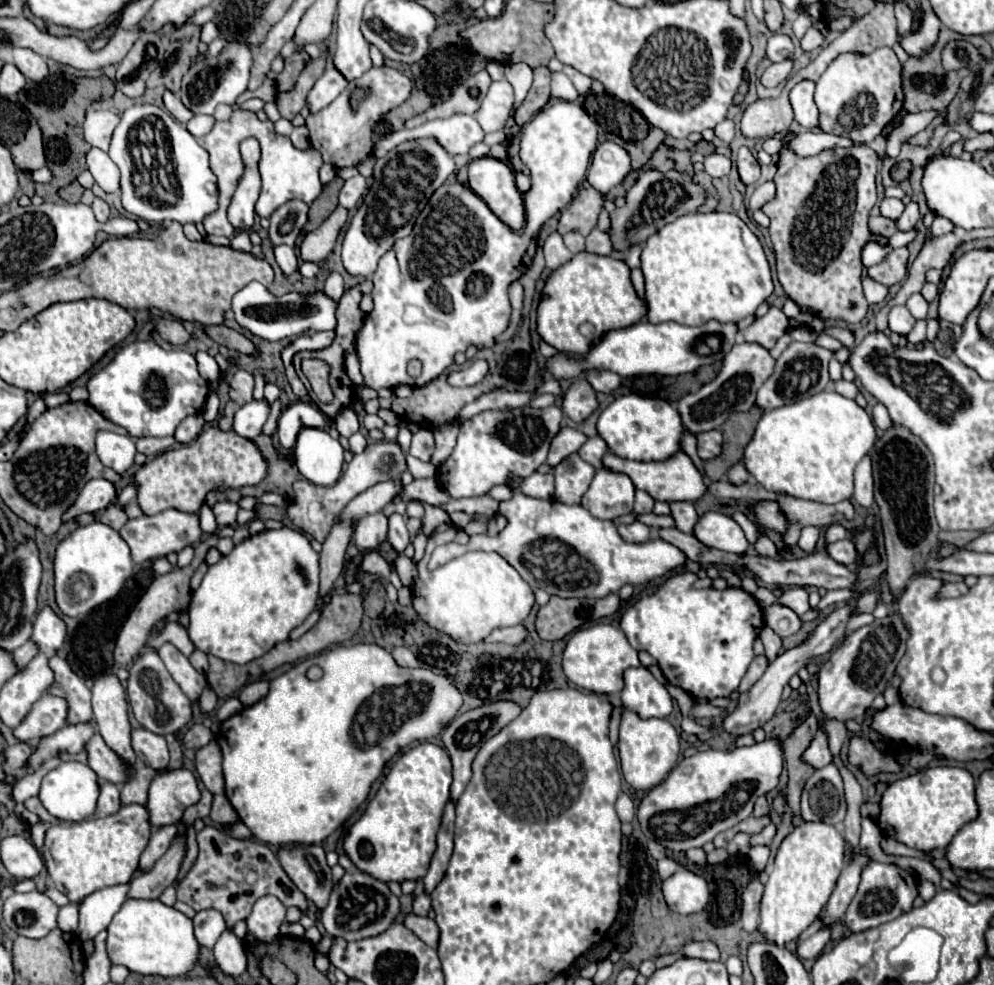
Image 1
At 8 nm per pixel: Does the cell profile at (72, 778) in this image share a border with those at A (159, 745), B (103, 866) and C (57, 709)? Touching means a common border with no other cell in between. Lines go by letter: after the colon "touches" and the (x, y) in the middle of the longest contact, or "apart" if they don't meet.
A: apart
B: touches (79, 822)
C: apart

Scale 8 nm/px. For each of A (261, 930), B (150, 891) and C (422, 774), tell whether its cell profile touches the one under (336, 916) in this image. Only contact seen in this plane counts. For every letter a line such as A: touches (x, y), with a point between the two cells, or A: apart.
A: apart
B: apart
C: touches (371, 875)

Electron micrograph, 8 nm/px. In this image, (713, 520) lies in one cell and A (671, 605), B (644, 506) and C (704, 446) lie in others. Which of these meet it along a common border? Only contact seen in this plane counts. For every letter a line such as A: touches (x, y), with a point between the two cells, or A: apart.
A: apart
B: apart
C: apart

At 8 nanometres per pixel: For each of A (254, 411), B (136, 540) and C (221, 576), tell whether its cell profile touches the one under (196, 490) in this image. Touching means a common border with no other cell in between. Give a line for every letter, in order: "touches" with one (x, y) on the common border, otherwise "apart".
A: touches (241, 436)
B: touches (170, 508)
C: apart

